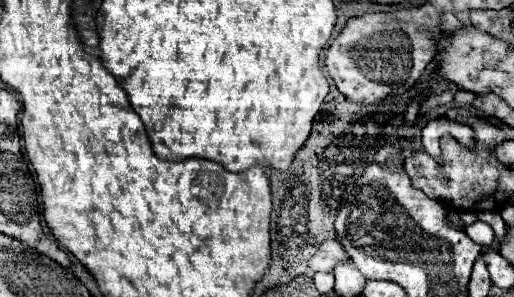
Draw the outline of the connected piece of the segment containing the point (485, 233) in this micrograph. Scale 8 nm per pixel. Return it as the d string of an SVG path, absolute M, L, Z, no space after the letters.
M477 220L475 224L467 226L465 232L467 232L467 236L469 236L473 242L477 242L477 244L481 244L481 246L485 246L485 248L491 246L491 242L493 242L493 228L491 228L487 222Z

